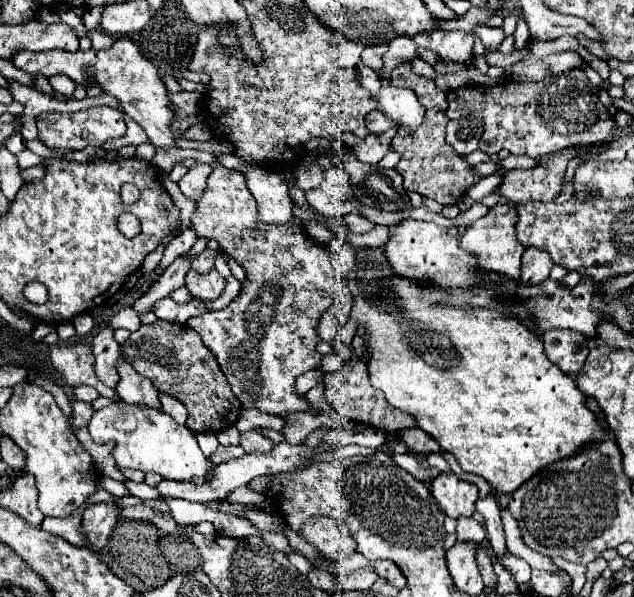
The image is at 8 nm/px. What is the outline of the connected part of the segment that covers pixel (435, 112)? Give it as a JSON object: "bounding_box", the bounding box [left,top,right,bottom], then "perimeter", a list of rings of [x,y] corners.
{"bounding_box":[386,63,481,205],"perimeter":[[[400,63],[390,74],[386,74],[393,87],[407,87],[413,89],[419,95],[419,101],[423,101],[427,109],[427,117],[423,125],[415,133],[403,133],[397,131],[397,137],[393,139],[393,149],[401,153],[401,161],[397,163],[397,171],[403,175],[403,187],[407,191],[417,191],[419,195],[427,195],[435,199],[441,205],[455,205],[459,197],[477,183],[481,177],[477,177],[469,163],[465,163],[447,143],[445,143],[445,125],[449,121],[447,117],[447,95],[443,89],[439,89],[433,81],[417,77],[409,71],[409,63]]]}

